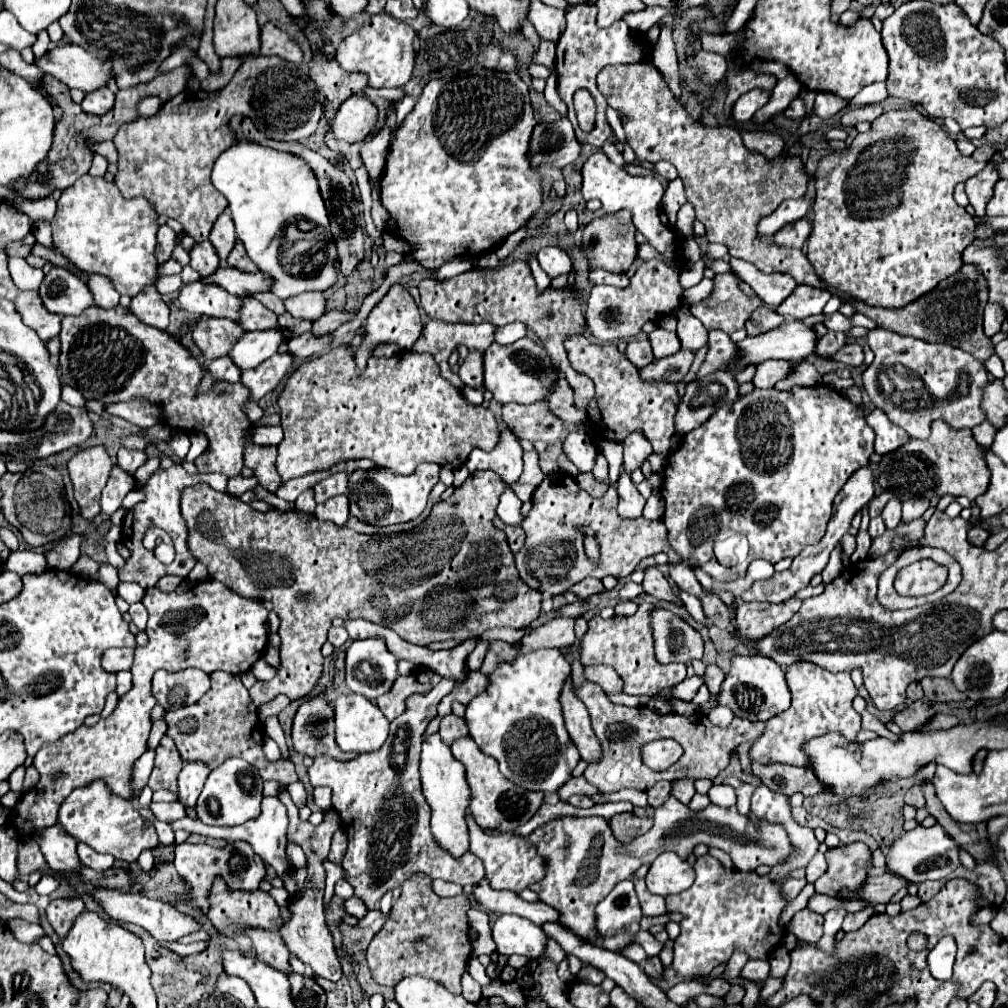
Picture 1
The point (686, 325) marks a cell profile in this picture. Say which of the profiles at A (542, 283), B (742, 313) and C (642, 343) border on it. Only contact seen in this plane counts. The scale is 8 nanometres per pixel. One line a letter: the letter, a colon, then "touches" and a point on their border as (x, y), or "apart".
A: apart
B: touches (697, 319)
C: apart

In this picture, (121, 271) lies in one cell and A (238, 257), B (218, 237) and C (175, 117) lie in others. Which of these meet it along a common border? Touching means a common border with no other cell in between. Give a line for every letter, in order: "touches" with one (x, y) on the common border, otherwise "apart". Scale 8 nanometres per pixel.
A: apart
B: apart
C: touches (136, 196)

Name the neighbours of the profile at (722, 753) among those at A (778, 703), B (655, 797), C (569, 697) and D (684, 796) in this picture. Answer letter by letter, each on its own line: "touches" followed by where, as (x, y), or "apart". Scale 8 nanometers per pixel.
A: touches (744, 718)
B: touches (658, 781)
C: touches (591, 725)
D: touches (683, 778)

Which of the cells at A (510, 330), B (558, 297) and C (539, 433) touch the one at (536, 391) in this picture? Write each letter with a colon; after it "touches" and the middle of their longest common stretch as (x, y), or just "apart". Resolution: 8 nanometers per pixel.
A: touches (510, 343)
B: touches (550, 356)
C: touches (523, 403)

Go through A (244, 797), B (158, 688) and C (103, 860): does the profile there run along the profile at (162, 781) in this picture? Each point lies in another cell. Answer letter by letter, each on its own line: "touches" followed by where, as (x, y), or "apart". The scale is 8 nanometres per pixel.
A: apart
B: apart
C: apart

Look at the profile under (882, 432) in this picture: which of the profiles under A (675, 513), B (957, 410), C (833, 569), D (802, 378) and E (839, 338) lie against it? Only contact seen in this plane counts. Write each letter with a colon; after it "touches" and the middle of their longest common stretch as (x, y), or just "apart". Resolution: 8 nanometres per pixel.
A: touches (872, 428)
B: touches (892, 421)
C: apart
D: apart
E: apart

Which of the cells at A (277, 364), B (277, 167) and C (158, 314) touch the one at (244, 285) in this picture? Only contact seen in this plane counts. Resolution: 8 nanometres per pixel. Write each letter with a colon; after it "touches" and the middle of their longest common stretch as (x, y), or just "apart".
A: apart
B: touches (266, 278)
C: apart

